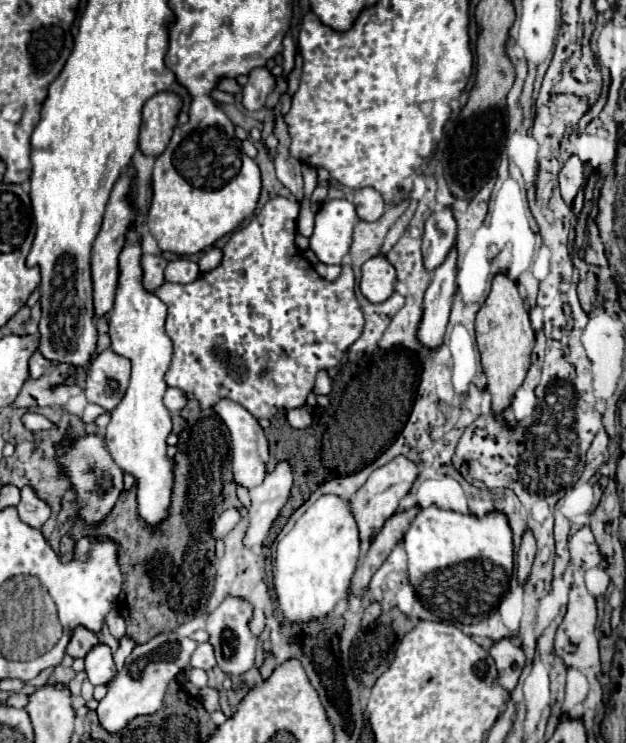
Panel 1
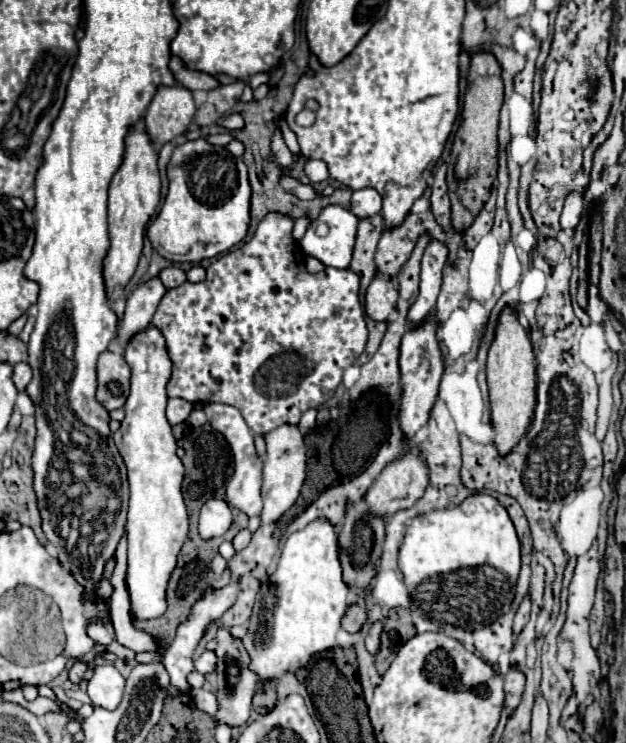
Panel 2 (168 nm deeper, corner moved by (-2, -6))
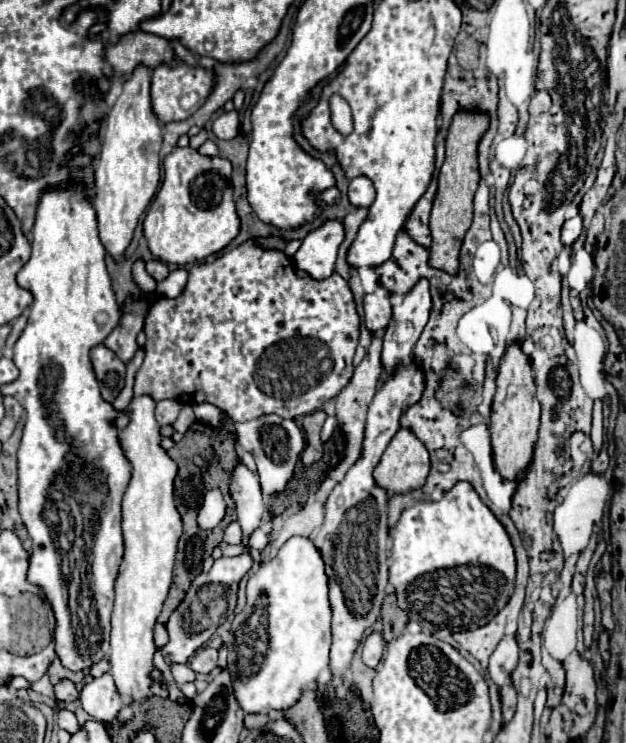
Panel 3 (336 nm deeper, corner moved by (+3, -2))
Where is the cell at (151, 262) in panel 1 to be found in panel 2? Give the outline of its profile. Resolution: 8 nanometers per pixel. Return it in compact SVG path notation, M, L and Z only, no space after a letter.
M152 278L144 282L130 294L122 320L122 346L128 342L132 334L144 330L152 322L156 306L164 294L166 288L162 286L160 278Z

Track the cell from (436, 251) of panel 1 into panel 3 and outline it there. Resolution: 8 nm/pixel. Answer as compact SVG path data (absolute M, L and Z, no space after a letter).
M419 280L415 284L415 288L405 294L403 302L399 306L393 306L393 318L385 330L383 336L383 352L381 352L381 364L383 364L383 378L393 374L397 368L407 366L411 362L411 354L413 348L429 320L429 312L431 312L431 296L429 296L429 282L427 280Z

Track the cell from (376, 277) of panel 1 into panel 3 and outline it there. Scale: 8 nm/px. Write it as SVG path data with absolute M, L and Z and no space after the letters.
M379 284L373 294L365 296L365 326L371 334L385 330L391 318L391 302L389 302L389 292Z

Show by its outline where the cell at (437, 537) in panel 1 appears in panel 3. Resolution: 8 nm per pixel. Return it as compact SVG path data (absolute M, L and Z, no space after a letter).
M457 482L439 502L415 502L401 514L391 536L393 546L389 584L395 588L397 602L409 614L431 622L437 630L447 628L451 634L477 630L489 624L495 614L509 602L515 588L513 546L501 522L481 502L479 494L469 482Z

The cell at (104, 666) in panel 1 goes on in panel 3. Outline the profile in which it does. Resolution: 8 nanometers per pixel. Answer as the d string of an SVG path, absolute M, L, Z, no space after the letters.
M103 674L101 678L93 678L89 684L85 684L79 702L89 716L105 724L113 722L125 704L115 688L111 674Z

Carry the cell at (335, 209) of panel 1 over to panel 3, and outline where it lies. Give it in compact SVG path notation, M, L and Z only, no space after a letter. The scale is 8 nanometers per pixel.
M329 220L305 236L299 250L293 254L293 264L305 270L311 278L323 280L333 274L339 244L345 238L343 224L339 220Z

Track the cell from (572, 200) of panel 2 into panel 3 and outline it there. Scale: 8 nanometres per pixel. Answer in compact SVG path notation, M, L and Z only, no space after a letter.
M575 216L575 218L569 218L567 222L565 222L565 226L562 226L561 229L561 241L565 246L571 246L577 238L579 238L579 234L581 234L581 228L583 228L583 224L581 224L581 216Z

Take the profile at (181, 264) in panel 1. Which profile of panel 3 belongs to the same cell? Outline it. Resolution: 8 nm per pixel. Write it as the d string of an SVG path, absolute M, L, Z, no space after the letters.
M149 260L149 262L147 262L147 272L149 272L157 282L165 280L167 274L169 274L167 266L165 266L163 262L159 262L159 260Z

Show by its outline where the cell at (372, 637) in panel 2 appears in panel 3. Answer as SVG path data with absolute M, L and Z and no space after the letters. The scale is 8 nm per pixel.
M371 632L363 644L363 662L369 666L369 668L375 668L379 662L381 662L381 656L383 656L383 648L385 648L385 642L383 642L383 636L379 632Z

